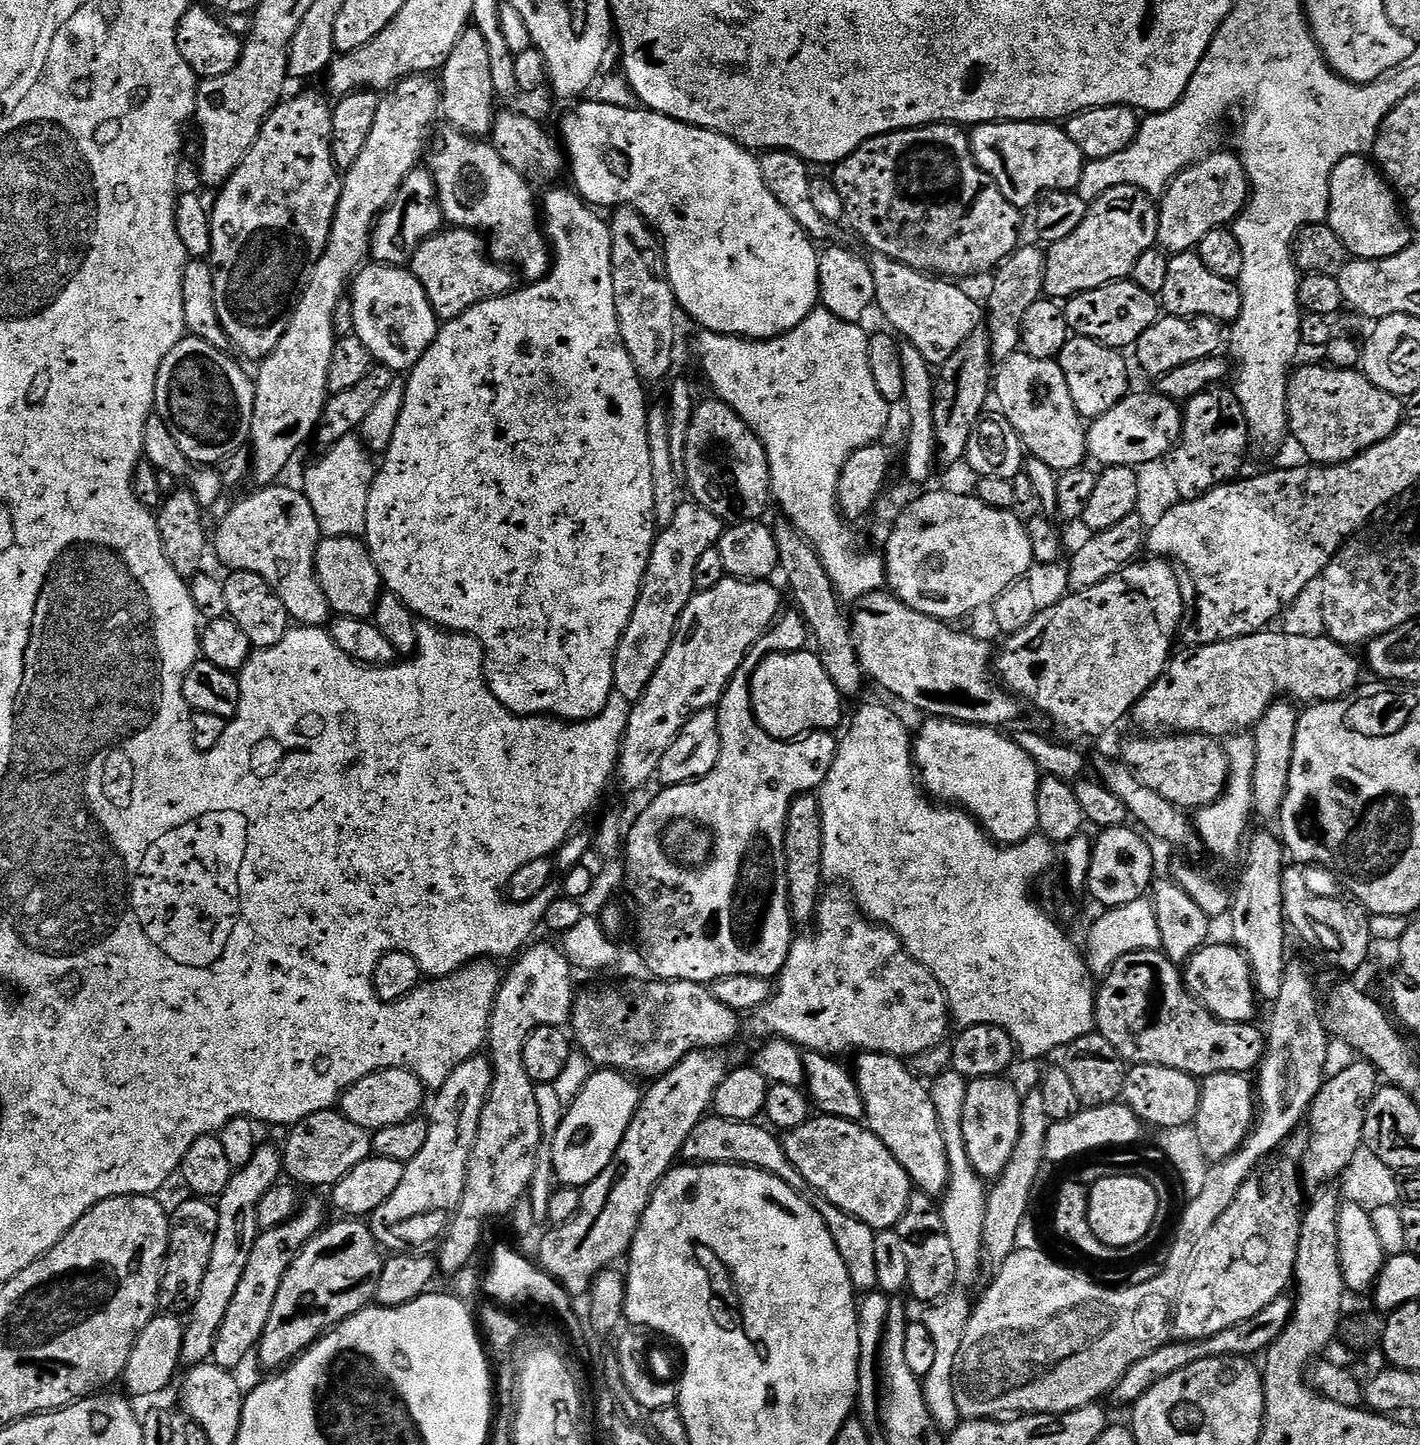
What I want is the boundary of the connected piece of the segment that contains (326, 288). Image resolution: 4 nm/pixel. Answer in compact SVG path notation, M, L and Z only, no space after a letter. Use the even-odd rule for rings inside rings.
M431 75L408 76L405 80L401 80L395 88L383 93L378 106L378 115L374 118L374 127L370 129L362 154L358 154L354 166L350 166L343 173L338 210L334 214L326 250L322 258L318 258L318 266L314 266L314 274L290 318L290 326L286 334L282 334L282 342L278 342L274 351L262 361L259 365L260 373L255 373L254 376L256 397L250 437L252 457L250 476L253 481L257 480L257 485L275 485L279 481L276 479L287 470L288 463L295 458L296 451L308 439L310 441L313 439L320 425L320 417L330 397L328 391L330 358L334 354L334 346L338 339L334 330L334 314L341 300L345 299L358 269L369 259L372 250L372 231L376 225L376 219L388 209L388 203L394 198L394 194L398 194L402 182L421 163L426 152L426 141L433 131L432 123L435 122L436 116L438 120L441 108L440 86Z

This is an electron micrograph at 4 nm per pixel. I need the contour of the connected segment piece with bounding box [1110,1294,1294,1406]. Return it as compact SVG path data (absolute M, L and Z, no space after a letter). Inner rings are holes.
M1285 1294L1274 1302L1270 1302L1270 1306L1266 1306L1266 1310L1254 1314L1254 1318L1246 1318L1246 1322L1238 1322L1238 1326L1222 1330L1210 1338L1205 1340L1173 1339L1158 1350L1154 1350L1154 1354L1146 1354L1146 1358L1134 1362L1134 1366L1130 1366L1130 1370L1126 1370L1126 1374L1112 1389L1111 1399L1114 1398L1125 1406L1131 1406L1142 1398L1142 1394L1146 1394L1146 1390L1150 1390L1155 1384L1162 1382L1162 1378L1170 1378L1170 1374L1178 1374L1178 1370L1186 1370L1186 1366L1211 1356L1259 1357L1267 1352L1270 1345L1280 1337L1282 1330L1288 1325L1288 1320L1292 1317L1293 1303L1293 1297Z

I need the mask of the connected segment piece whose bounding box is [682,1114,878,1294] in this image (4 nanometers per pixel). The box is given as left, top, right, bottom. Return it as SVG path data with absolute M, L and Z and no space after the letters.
M709 1114L690 1130L690 1138L686 1138L686 1146L682 1153L683 1159L689 1164L747 1164L749 1168L760 1168L777 1176L794 1194L798 1194L826 1222L834 1242L838 1246L838 1254L842 1254L842 1262L846 1262L846 1274L850 1274L850 1282L857 1293L867 1294L877 1291L878 1273L876 1272L874 1238L877 1232L866 1222L846 1214L834 1202L830 1202L818 1190L814 1190L794 1170L794 1166L786 1158L784 1145L779 1139L771 1136L773 1133L767 1127L759 1128L759 1123L749 1122L739 1124L715 1114Z

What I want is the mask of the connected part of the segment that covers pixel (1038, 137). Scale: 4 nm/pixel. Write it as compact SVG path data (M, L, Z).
M1014 120L978 124L971 129L970 139L980 169L994 178L998 190L1021 210L1035 205L1044 192L1070 192L1079 189L1082 182L1086 163L1082 150L1068 137L1067 131L1055 123Z

